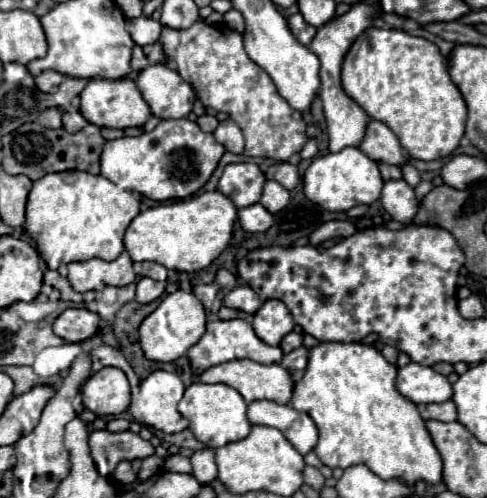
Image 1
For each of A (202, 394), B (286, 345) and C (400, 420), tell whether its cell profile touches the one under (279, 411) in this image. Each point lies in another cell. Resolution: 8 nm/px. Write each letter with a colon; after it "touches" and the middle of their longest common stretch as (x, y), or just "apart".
A: touches (246, 415)
B: apart
C: touches (312, 421)

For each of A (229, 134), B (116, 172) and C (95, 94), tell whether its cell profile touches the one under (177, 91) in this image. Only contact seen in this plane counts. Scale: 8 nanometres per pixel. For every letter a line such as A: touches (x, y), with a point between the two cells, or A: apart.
A: apart
B: touches (173, 118)
C: touches (143, 97)

